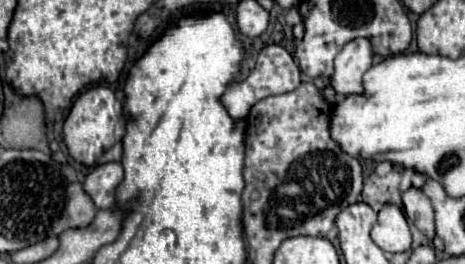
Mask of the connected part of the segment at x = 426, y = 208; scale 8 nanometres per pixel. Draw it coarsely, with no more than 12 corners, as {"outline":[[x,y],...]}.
{"outline":[[423,191],[403,193],[407,217],[429,239],[435,237],[435,215]]}

